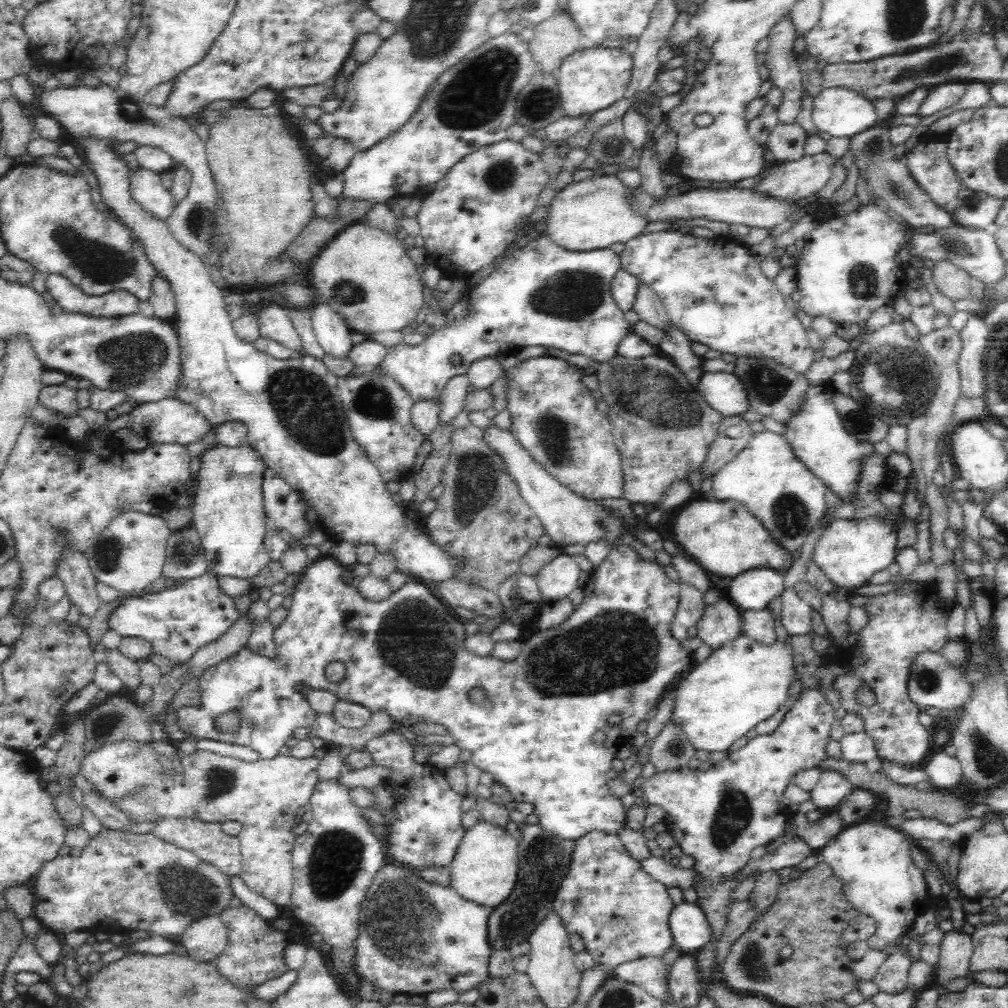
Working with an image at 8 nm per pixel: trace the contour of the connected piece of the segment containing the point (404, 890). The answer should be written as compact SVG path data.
M388 860L374 876L359 912L358 936L354 940L353 967L374 986L392 993L423 995L452 989L464 993L486 980L492 951L486 937L490 907L460 896L452 886L430 884L418 871Z

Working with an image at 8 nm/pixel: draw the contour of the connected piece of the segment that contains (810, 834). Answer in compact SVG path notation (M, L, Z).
M799 810L793 812L789 820L792 834L804 840L812 850L826 846L836 838L839 832L845 829L840 821L840 815L834 810L828 816L821 817L814 824L808 824L806 815Z

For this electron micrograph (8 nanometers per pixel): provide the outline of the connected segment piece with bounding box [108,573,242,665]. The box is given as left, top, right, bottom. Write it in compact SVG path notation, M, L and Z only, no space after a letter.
M205 573L176 588L121 598L120 604L108 616L108 628L123 637L146 639L154 646L153 654L169 658L176 665L186 663L198 648L219 639L242 616L236 611L234 599L218 588L217 578Z

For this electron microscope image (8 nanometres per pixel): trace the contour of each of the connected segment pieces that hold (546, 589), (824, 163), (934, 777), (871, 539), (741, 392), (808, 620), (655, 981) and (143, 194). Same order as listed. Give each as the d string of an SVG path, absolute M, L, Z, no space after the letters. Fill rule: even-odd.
M560 552L535 576L544 602L567 598L580 585L581 570L574 557Z
M827 151L814 156L805 154L798 160L783 162L768 172L753 189L774 198L785 199L786 202L816 196L830 182L832 168L836 166L837 160Z
M941 748L932 749L923 769L935 789L952 788L963 782L963 770L957 757L949 756Z
M877 518L836 519L826 526L826 530L820 536L812 562L820 567L835 587L855 592L856 589L868 585L874 574L886 570L895 562L897 538L897 532L893 530L893 526Z
M703 371L700 390L708 404L724 417L753 410L742 380L733 372Z
M788 588L781 595L780 623L791 636L806 636L812 630L812 607Z
M642 956L616 966L612 974L619 979L642 988L663 1004L674 1004L676 999L670 994L667 974L668 966L662 956Z
M143 167L131 170L128 188L132 199L140 204L144 211L163 221L172 214L174 199L170 190L162 187L158 173Z

